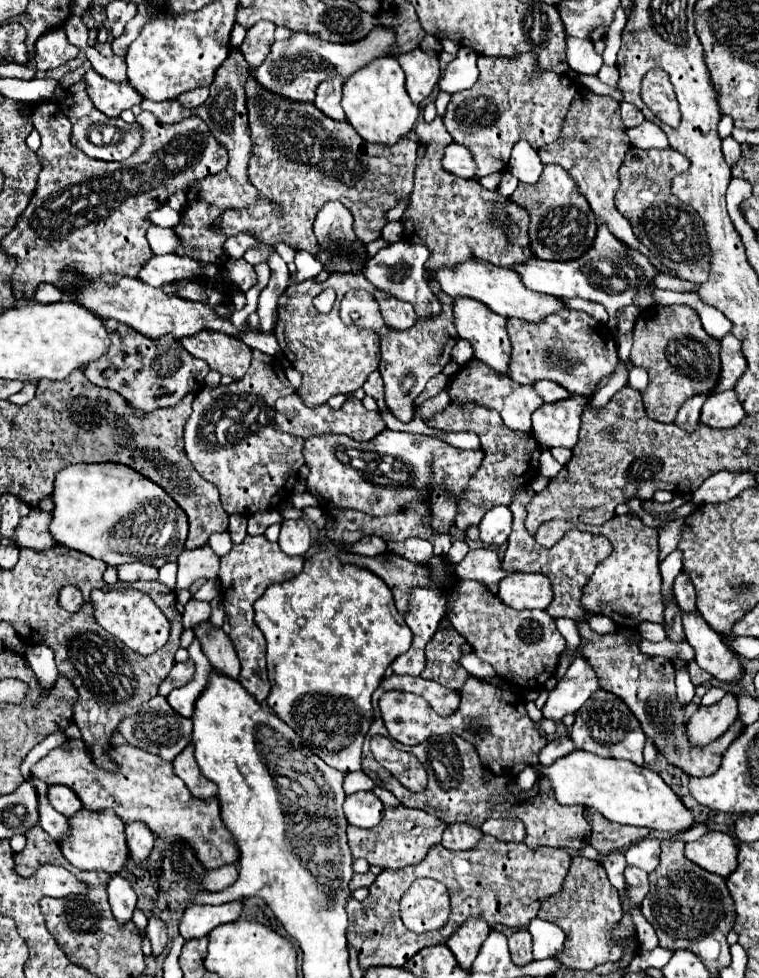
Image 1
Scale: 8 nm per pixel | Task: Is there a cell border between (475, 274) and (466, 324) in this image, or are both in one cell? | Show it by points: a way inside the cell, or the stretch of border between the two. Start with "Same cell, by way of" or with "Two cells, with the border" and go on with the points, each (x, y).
Two cells, with the border (454, 298), (466, 296), (466, 298), (476, 299), (506, 320)

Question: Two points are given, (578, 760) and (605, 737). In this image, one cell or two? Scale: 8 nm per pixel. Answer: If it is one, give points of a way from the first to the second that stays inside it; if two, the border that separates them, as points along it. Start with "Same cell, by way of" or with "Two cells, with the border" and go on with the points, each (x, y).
Two cells, with the border (576, 750), (588, 751), (594, 753), (595, 755), (599, 755), (599, 757), (622, 759), (636, 763), (637, 765), (645, 765)

